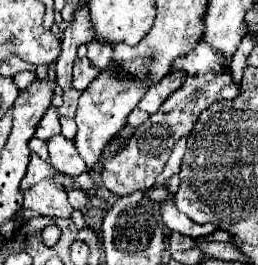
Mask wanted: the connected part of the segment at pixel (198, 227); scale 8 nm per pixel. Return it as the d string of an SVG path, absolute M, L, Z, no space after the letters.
M170 196L166 202L162 202L160 208L162 208L162 220L172 232L180 232L190 238L200 238L200 236L208 236L218 230L216 224L196 224L188 216L184 216L174 204L174 196Z

